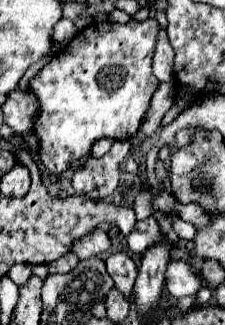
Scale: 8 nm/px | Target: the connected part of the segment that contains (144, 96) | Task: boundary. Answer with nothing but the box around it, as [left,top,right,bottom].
[28,18,160,174]

